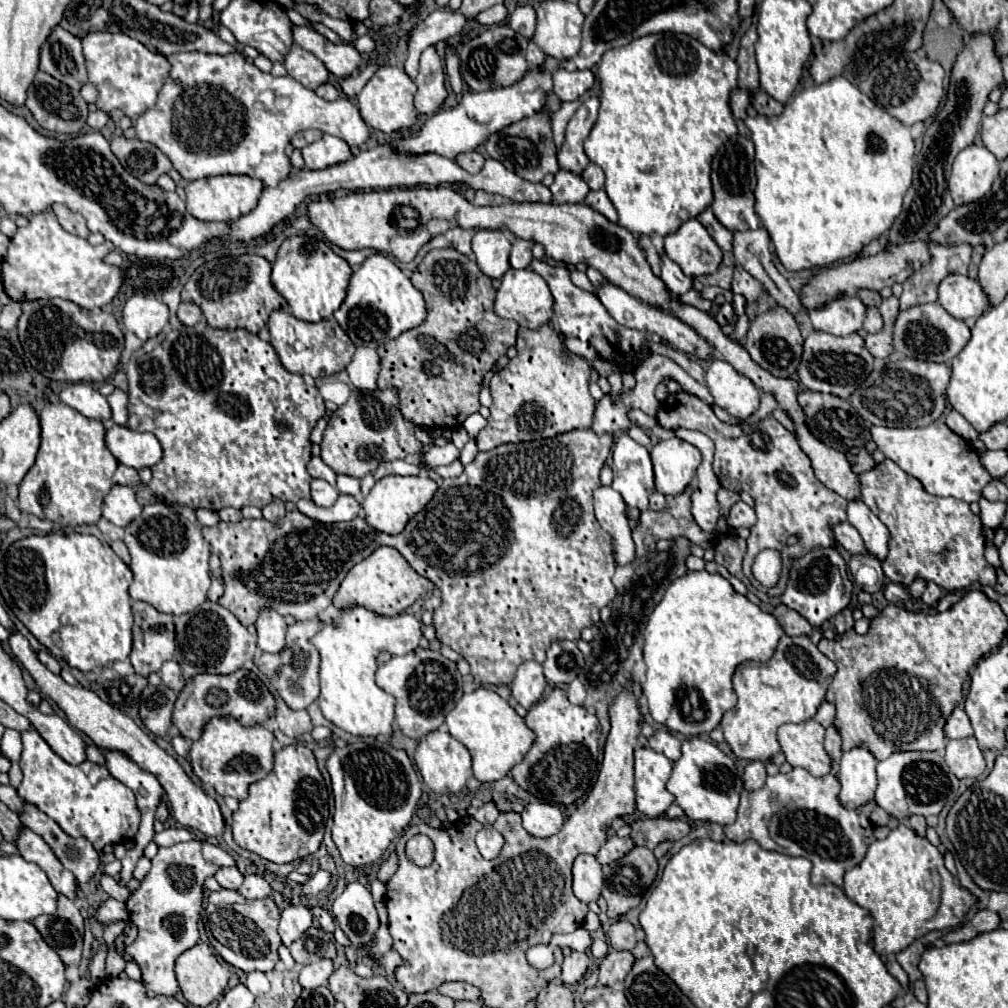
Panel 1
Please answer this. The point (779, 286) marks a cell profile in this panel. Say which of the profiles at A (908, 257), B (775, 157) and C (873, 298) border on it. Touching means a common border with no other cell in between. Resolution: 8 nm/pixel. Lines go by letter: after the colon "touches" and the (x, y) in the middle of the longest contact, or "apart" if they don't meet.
A: touches (801, 302)
B: touches (769, 237)
C: apart

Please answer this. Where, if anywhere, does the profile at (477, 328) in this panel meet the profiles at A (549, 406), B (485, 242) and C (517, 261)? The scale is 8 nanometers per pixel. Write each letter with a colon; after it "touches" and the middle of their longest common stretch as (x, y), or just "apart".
A: touches (516, 336)
B: touches (481, 269)
C: apart

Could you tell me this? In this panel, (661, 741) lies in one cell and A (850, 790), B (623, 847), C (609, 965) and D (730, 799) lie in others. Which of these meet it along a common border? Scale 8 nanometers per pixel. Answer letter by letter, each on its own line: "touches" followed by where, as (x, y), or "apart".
A: apart
B: apart
C: apart
D: touches (680, 751)

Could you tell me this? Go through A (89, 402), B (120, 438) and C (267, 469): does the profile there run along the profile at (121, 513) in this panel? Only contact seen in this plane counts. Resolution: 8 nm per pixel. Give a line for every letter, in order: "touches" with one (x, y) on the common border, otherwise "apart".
A: apart
B: apart
C: touches (137, 498)

